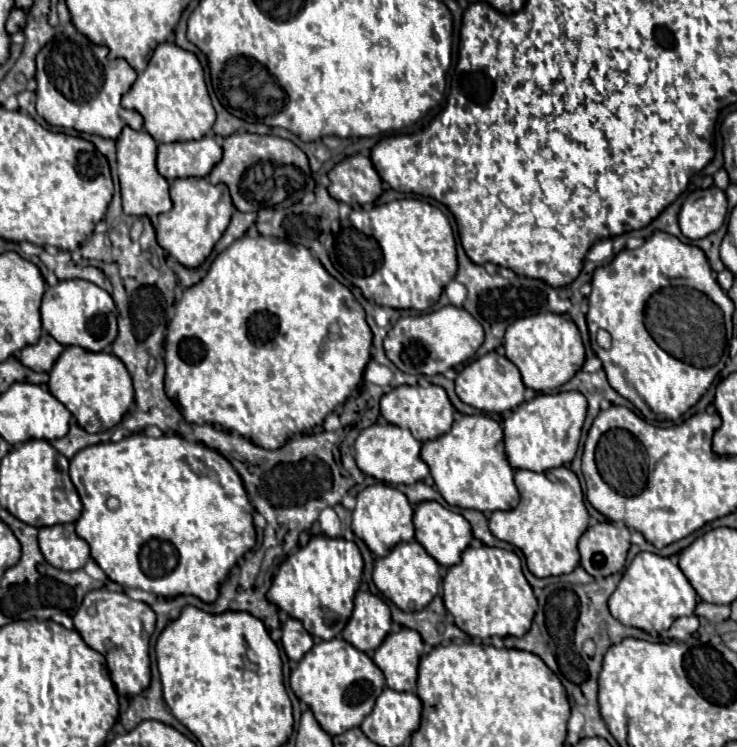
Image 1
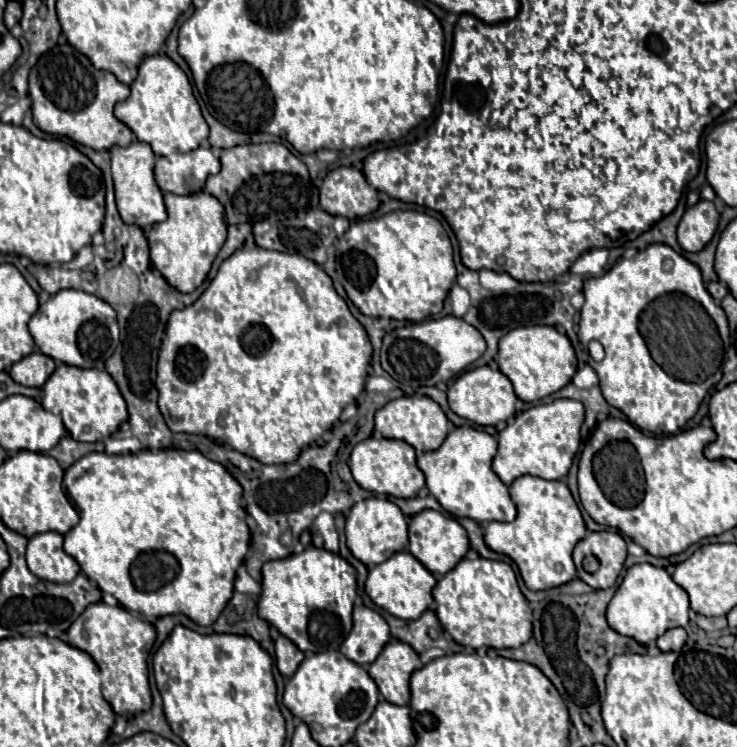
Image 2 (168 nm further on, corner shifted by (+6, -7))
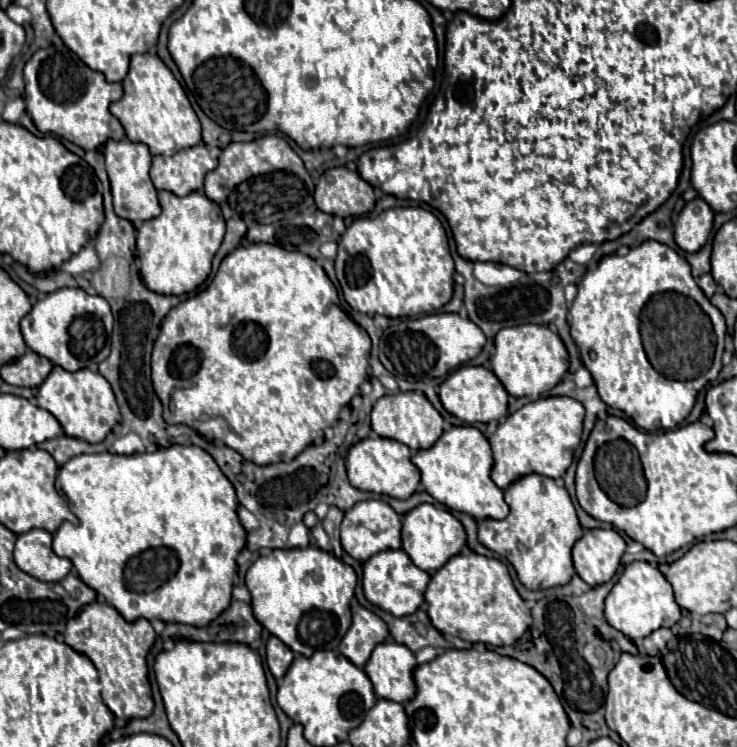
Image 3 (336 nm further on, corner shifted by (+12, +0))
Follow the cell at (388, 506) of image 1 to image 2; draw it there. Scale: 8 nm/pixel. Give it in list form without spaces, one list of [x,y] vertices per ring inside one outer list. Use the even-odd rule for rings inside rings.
[[[372,496],[350,510],[346,518],[346,544],[362,564],[372,568],[382,560],[388,560],[394,552],[404,552],[408,548],[408,522],[396,504]]]

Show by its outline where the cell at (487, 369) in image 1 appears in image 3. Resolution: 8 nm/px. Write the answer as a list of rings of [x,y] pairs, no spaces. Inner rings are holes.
[[[474,365],[458,367],[440,385],[438,395],[444,409],[456,415],[464,423],[488,423],[494,419],[502,419],[508,411],[508,393],[500,383],[500,379],[486,367],[474,367]]]

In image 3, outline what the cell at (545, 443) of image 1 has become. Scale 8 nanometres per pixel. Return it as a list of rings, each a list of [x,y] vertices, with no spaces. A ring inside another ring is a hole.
[[[546,397],[530,401],[512,415],[508,415],[506,421],[502,421],[496,433],[490,437],[494,453],[492,481],[500,489],[506,489],[512,481],[528,473],[546,475],[552,479],[562,477],[568,465],[572,463],[574,451],[580,443],[582,419],[584,419],[584,407],[580,401],[572,397]]]

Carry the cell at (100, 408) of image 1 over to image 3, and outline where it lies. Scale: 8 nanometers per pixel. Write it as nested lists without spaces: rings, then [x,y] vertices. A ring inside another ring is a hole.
[[[54,365],[50,375],[38,387],[36,403],[38,407],[50,411],[60,421],[66,435],[84,439],[88,443],[100,443],[110,433],[110,429],[120,421],[120,409],[112,393],[112,387],[100,373],[94,373],[90,369],[70,373],[60,365]]]

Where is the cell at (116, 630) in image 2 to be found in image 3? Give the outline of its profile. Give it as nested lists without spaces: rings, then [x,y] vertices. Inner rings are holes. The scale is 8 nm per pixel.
[[[98,601],[84,605],[84,609],[66,623],[64,631],[64,643],[84,653],[98,669],[102,699],[118,719],[148,717],[148,713],[152,713],[152,691],[148,683],[146,655],[154,645],[154,639],[156,633],[150,621],[126,621],[112,605]]]

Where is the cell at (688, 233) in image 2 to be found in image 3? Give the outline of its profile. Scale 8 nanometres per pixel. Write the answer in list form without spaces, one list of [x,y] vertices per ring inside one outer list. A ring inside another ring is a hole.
[[[692,199],[678,215],[676,223],[674,223],[674,241],[680,249],[694,253],[698,251],[712,229],[712,219],[714,219],[714,211],[710,209],[710,205],[704,199]]]

